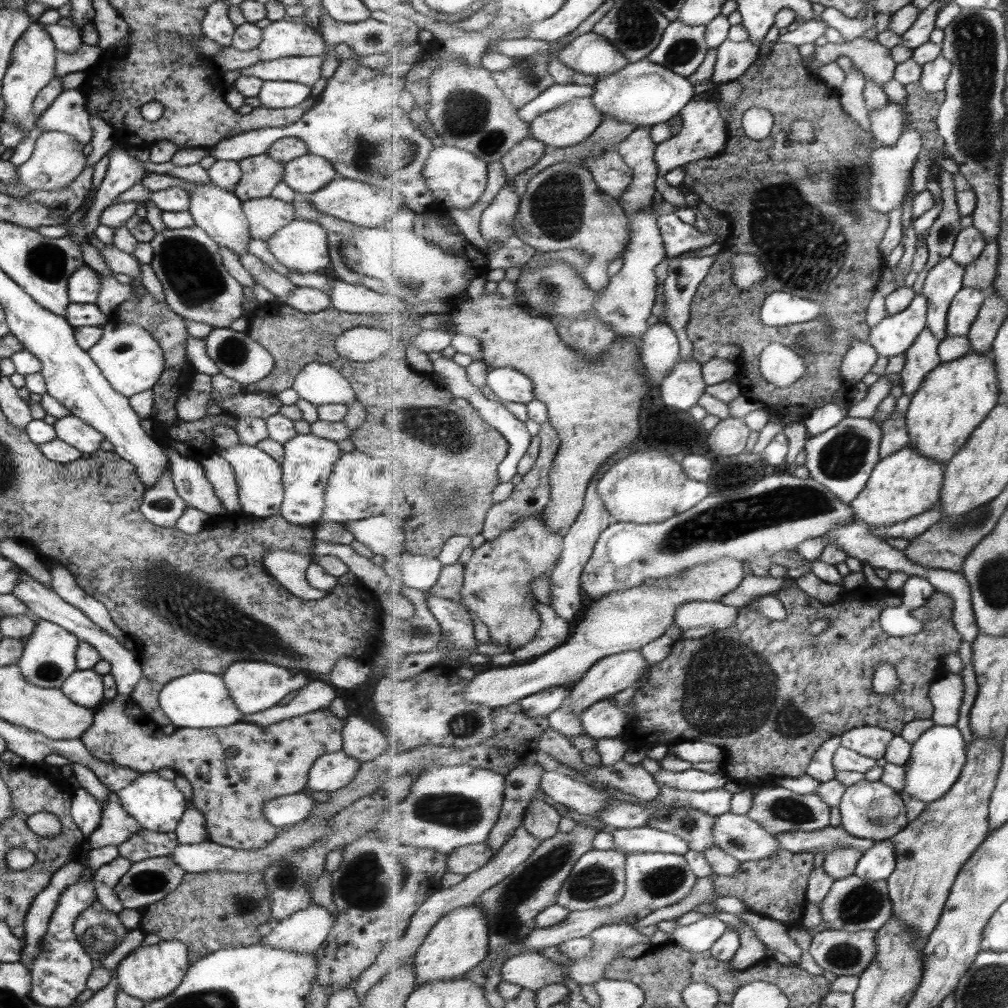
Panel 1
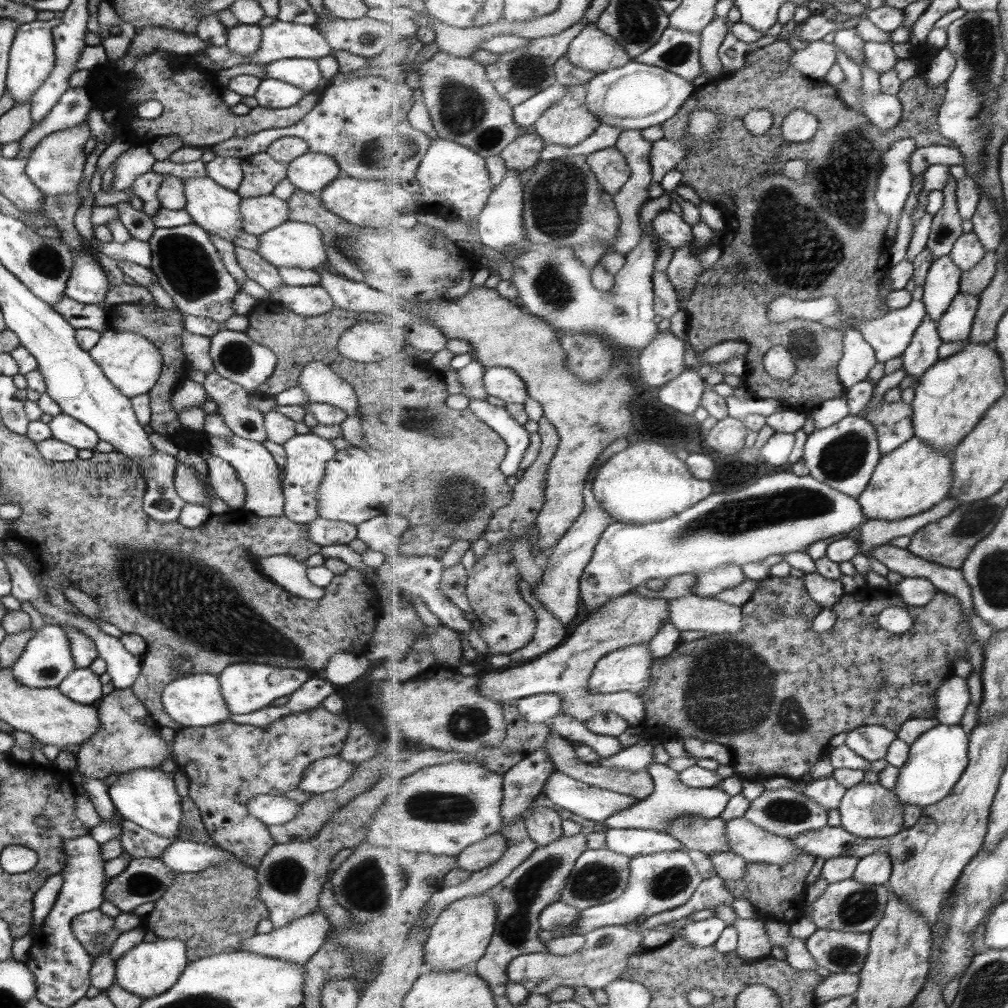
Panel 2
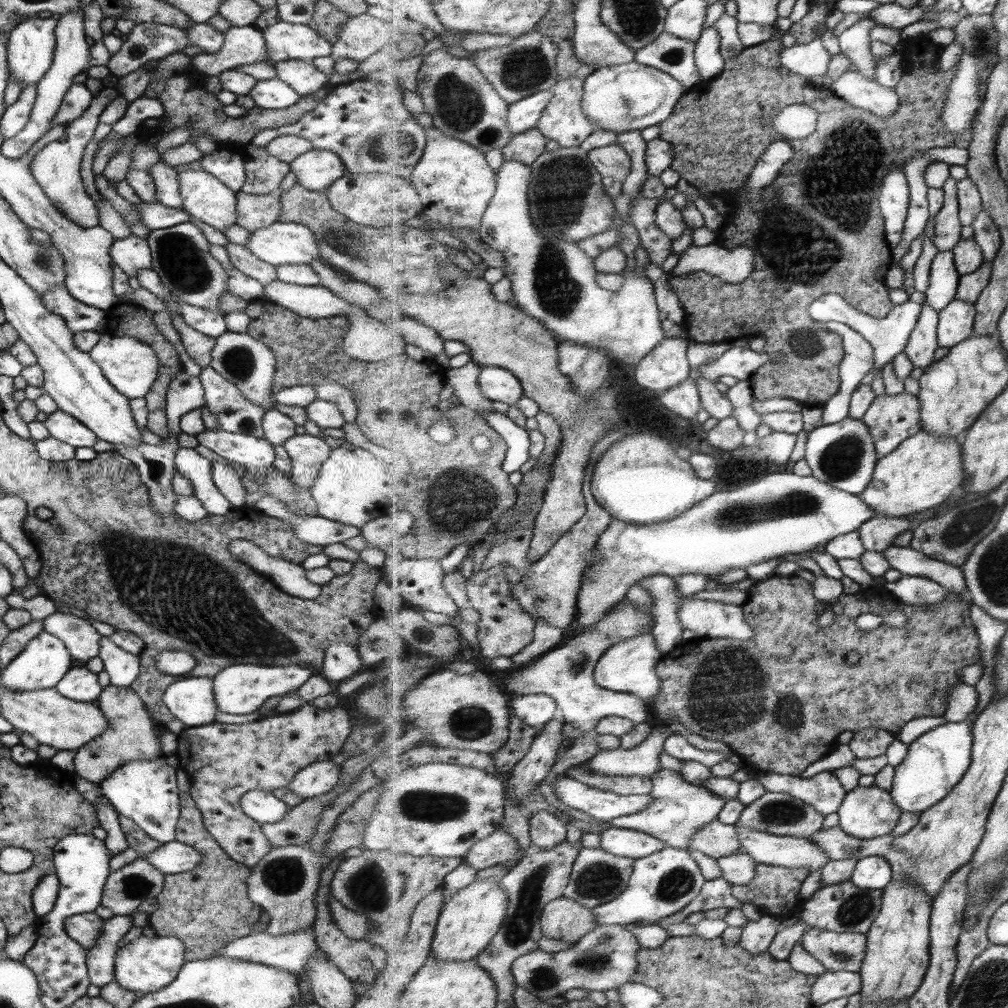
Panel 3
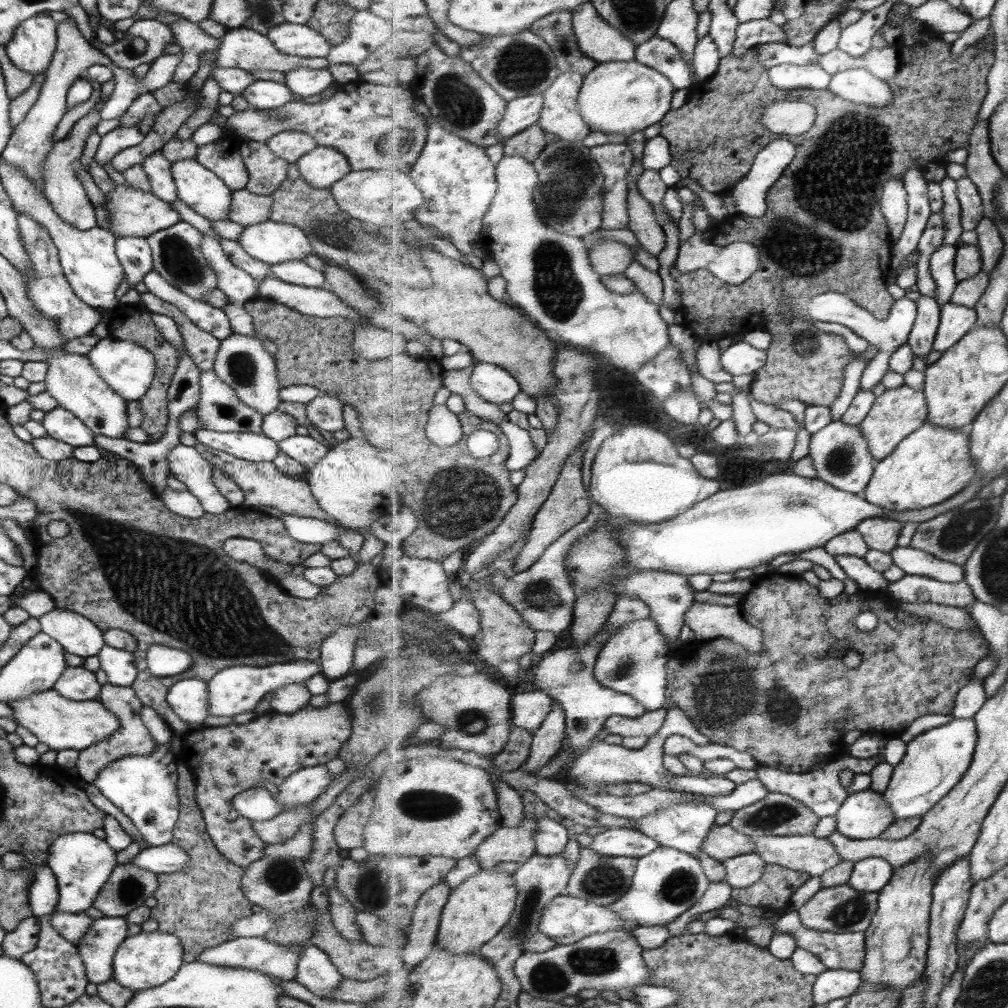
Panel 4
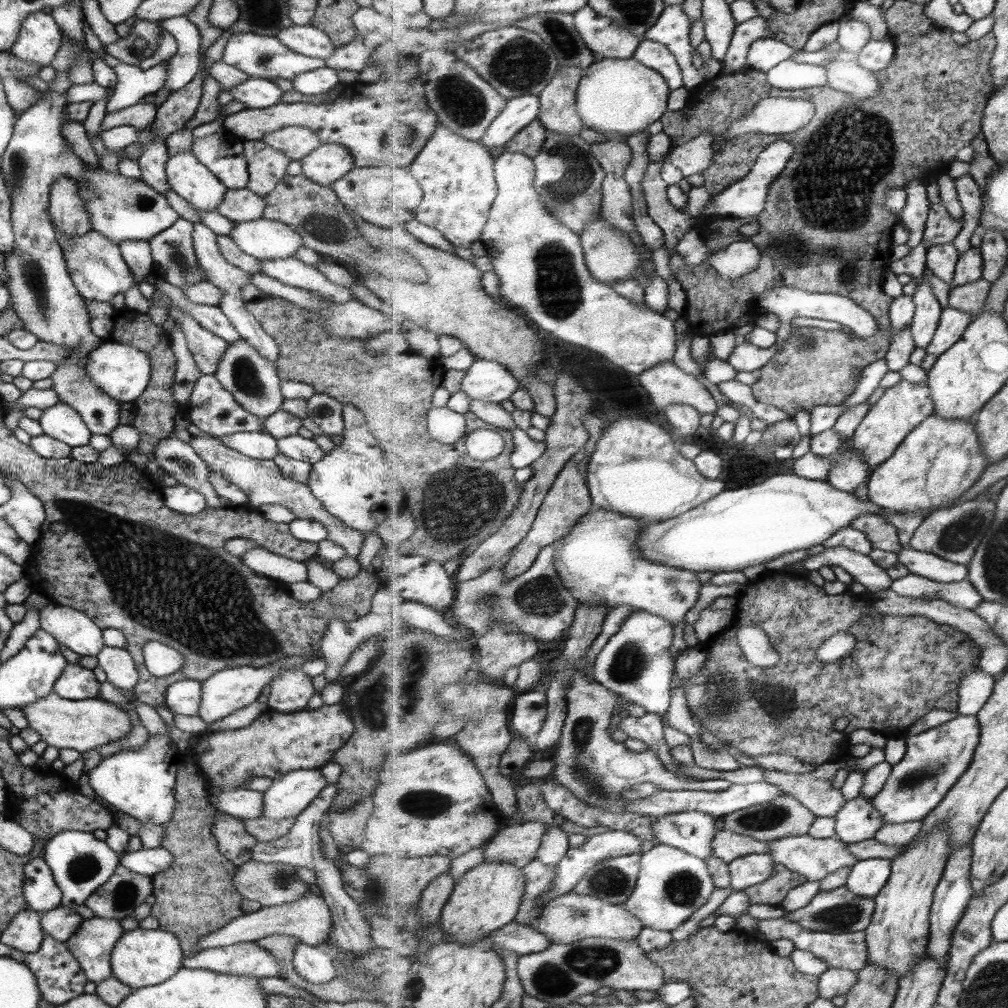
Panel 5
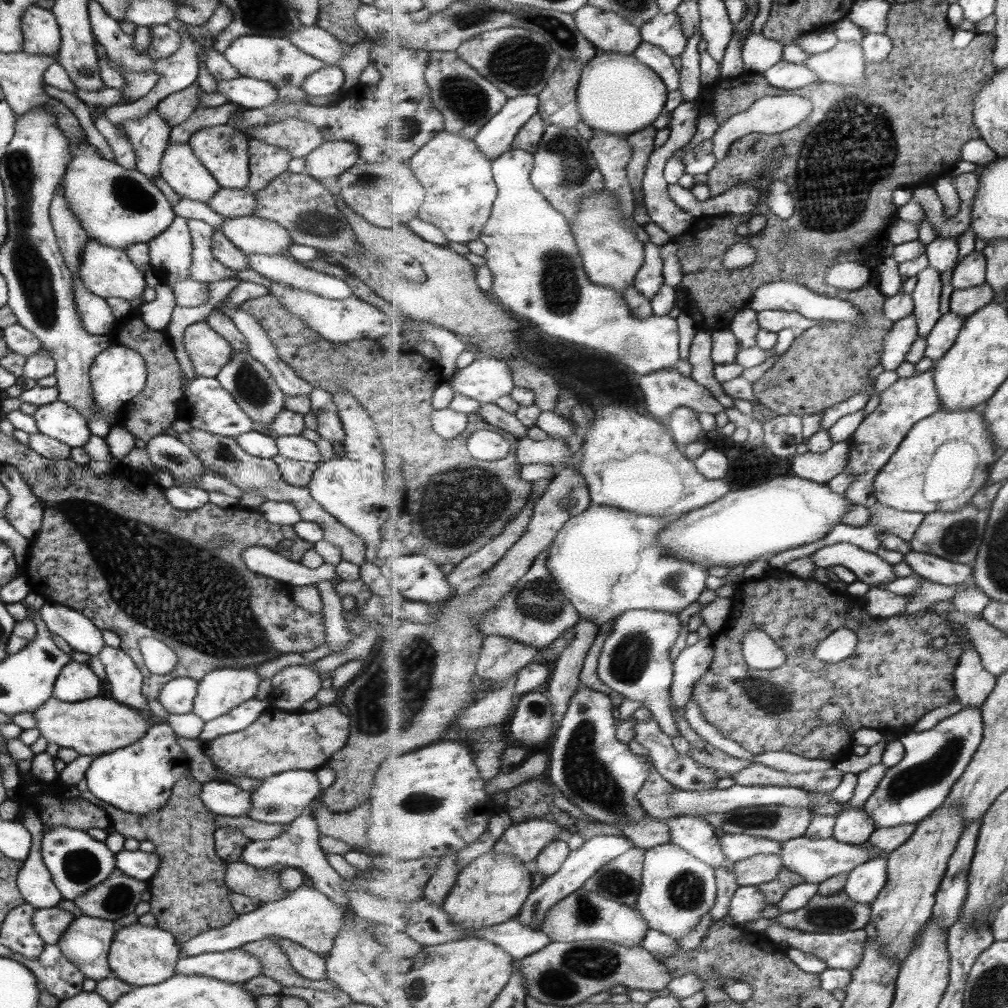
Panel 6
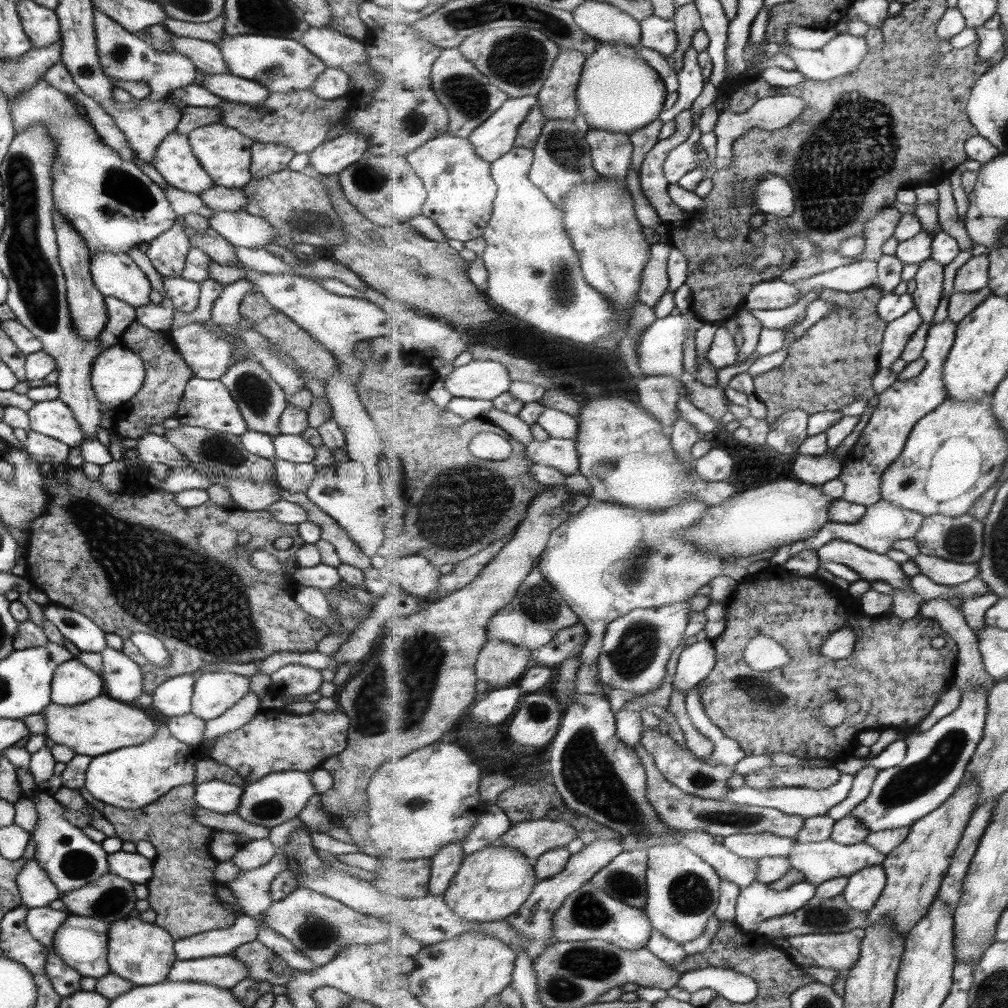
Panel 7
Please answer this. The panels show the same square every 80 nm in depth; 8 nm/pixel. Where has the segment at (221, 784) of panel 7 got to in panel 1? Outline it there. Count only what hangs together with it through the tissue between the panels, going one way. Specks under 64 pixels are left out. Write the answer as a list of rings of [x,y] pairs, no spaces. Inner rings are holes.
[[[299,791],[266,800],[263,805],[263,816],[277,829],[288,828],[305,821],[309,817],[310,810],[317,803],[304,791]]]

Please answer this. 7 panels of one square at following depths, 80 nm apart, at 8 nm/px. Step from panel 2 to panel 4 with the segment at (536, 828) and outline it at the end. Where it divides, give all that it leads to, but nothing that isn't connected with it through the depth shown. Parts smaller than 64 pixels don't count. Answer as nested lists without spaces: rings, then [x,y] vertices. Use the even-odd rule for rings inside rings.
[[[541,818],[533,824],[533,826],[537,826],[538,830],[537,852],[548,857],[565,852],[571,834],[563,824],[559,824],[557,820],[551,820],[551,818]]]

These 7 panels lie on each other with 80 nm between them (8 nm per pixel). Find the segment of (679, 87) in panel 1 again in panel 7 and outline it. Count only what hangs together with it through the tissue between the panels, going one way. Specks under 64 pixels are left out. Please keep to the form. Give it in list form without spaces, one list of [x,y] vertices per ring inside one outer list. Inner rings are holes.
[[[601,42],[597,51],[587,58],[582,78],[578,85],[579,114],[591,128],[607,130],[615,133],[630,135],[640,129],[645,129],[651,122],[659,119],[663,112],[668,91],[657,70],[653,70],[639,54],[637,46],[628,44],[615,44],[614,42]]]

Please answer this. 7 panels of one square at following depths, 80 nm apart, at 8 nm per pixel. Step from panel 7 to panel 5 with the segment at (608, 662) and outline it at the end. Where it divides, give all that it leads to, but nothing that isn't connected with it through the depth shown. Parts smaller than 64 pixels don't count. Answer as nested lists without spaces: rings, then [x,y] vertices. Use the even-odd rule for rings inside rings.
[[[632,612],[620,625],[620,629],[610,637],[594,662],[594,681],[642,706],[649,713],[662,716],[666,741],[671,749],[691,744],[688,734],[669,726],[668,723],[672,684],[676,674],[676,657],[671,656],[669,651],[675,636],[674,626],[675,624],[651,612]]]

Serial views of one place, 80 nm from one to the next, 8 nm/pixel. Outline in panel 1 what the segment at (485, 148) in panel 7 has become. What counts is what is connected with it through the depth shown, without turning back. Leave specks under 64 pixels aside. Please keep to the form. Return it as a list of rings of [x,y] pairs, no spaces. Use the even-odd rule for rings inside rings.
[[[555,84],[547,89],[545,93],[539,95],[535,101],[532,101],[523,108],[519,108],[519,116],[521,116],[527,124],[531,124],[536,119],[539,119],[539,116],[545,115],[546,112],[563,107],[565,104],[573,103],[576,99],[583,99],[585,97],[592,99],[593,93],[595,93],[595,90],[593,90],[591,86]]]

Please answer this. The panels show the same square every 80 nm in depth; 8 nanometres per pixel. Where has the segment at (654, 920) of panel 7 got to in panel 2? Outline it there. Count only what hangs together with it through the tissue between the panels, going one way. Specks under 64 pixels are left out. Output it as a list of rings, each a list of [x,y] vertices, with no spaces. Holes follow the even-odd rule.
[[[673,850],[636,856],[631,859],[630,869],[630,882],[628,887],[617,900],[605,904],[598,904],[597,906],[582,910],[574,929],[568,933],[561,931],[551,932],[541,929],[538,934],[539,940],[547,944],[548,940],[553,940],[554,938],[561,938],[569,935],[586,935],[589,932],[593,932],[596,928],[611,925],[627,925],[631,921],[634,921],[635,918],[639,918],[639,916],[645,916],[647,918],[655,916],[660,912],[670,911],[671,909],[685,904],[691,896],[695,894],[695,891],[698,890],[699,885],[704,879],[702,873],[698,871],[698,865],[695,864],[688,850]]]

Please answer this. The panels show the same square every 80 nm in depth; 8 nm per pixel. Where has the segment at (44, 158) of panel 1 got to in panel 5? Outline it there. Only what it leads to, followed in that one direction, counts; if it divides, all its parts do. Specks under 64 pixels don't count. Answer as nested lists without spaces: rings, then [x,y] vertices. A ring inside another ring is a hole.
[[[63,175],[49,185],[47,213],[55,231],[64,235],[81,236],[91,230],[89,213],[77,194],[77,187],[74,179]]]

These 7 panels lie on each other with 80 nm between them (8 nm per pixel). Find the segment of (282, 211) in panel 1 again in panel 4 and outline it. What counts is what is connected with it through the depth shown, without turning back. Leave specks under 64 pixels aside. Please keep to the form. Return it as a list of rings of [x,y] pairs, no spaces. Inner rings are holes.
[[[243,188],[230,192],[230,198],[231,205],[229,205],[228,214],[230,221],[245,227],[268,220],[271,203],[273,203],[269,195],[253,195]]]

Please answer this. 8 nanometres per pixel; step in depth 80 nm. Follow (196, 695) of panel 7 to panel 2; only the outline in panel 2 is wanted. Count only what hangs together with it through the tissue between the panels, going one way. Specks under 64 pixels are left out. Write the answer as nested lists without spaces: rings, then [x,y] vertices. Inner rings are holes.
[[[231,664],[217,676],[221,696],[231,714],[247,714],[268,707],[273,700],[295,692],[305,680],[307,674],[297,668],[277,668],[266,664]]]

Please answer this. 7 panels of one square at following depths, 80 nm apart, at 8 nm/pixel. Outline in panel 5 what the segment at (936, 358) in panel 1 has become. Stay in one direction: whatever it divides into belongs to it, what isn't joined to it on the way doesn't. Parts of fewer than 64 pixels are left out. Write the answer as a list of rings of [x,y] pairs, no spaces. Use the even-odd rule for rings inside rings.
[[[924,277],[915,290],[914,301],[916,313],[910,326],[913,328],[913,339],[919,348],[927,348],[935,337],[944,308]]]

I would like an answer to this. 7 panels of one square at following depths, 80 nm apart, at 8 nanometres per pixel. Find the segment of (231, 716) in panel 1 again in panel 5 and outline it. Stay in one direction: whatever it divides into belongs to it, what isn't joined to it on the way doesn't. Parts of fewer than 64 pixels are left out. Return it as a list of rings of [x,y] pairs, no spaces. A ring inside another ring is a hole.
[[[179,680],[167,687],[164,706],[174,714],[196,716],[201,693],[201,683],[197,680]]]

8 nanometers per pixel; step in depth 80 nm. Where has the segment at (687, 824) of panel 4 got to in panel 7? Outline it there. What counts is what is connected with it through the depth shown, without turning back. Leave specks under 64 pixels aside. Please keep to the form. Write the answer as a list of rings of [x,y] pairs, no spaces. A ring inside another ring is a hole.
[[[684,830],[682,844],[711,864],[723,879],[738,884],[740,890],[757,881],[758,859],[737,856],[707,831]]]

